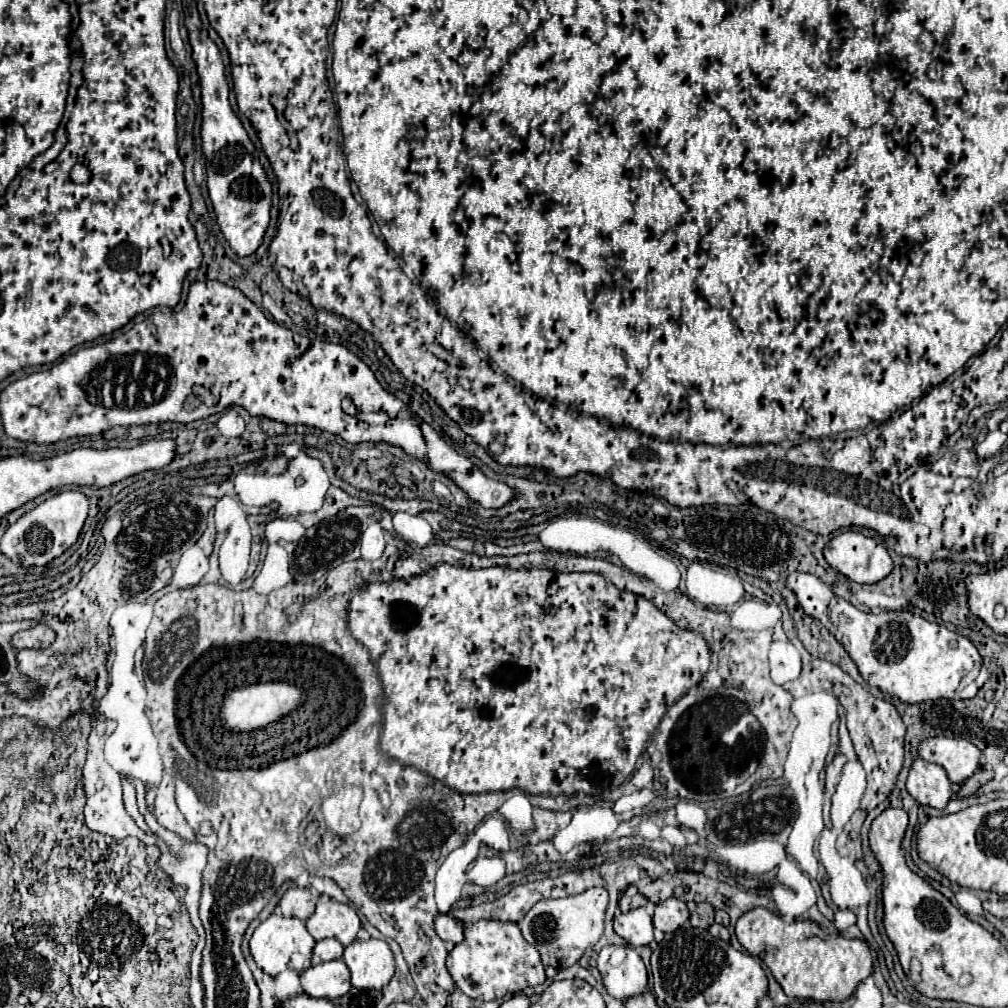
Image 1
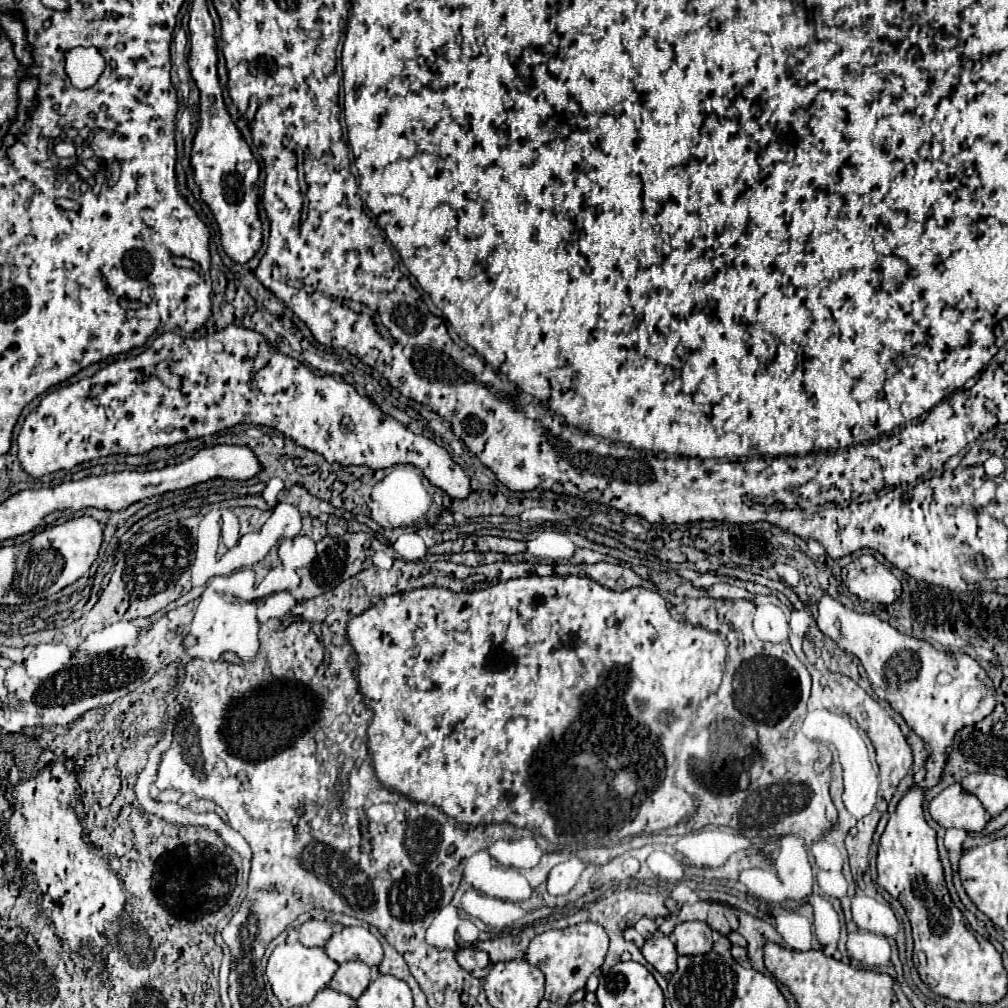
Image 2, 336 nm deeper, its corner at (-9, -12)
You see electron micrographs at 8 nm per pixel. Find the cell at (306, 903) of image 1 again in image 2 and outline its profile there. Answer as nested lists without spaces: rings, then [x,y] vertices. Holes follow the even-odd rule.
[[[310,918],[298,928],[298,936],[304,946],[320,946],[320,948],[330,940],[332,932],[334,928],[328,920],[314,920],[314,918]]]

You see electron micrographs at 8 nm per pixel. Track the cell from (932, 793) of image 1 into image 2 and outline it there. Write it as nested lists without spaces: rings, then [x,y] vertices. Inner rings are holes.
[[[950,784],[932,798],[928,812],[940,826],[962,828],[966,832],[980,832],[990,818],[980,800],[958,784]]]

